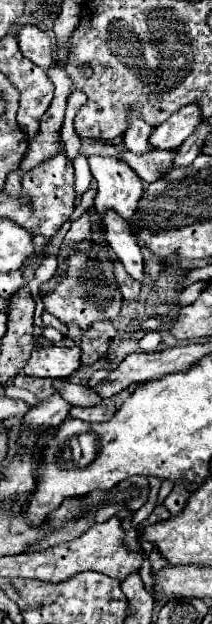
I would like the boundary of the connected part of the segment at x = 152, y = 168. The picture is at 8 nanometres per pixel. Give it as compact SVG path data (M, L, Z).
M157 150L155 154L147 154L147 156L133 156L131 152L123 152L119 158L125 160L143 180L147 182L155 182L159 172L165 170L171 164L173 154L169 150Z

